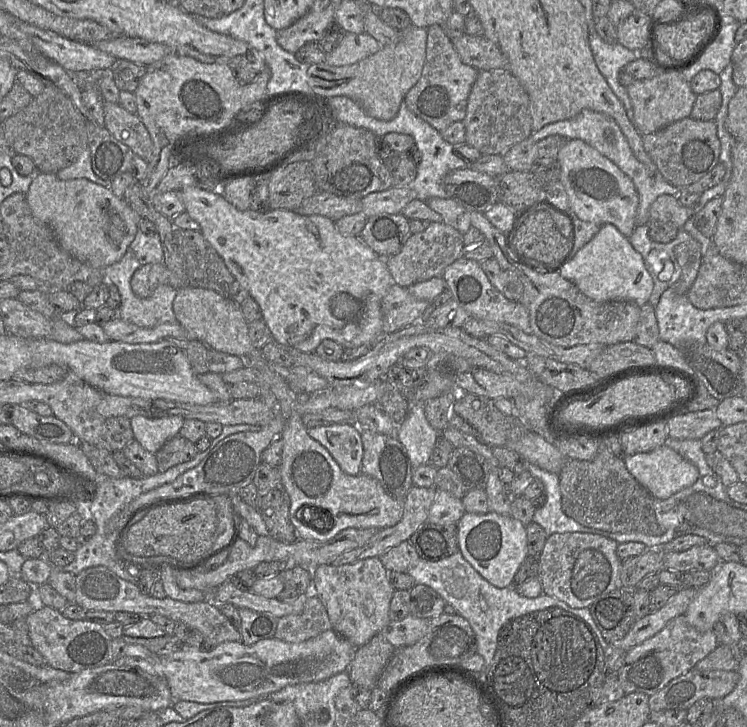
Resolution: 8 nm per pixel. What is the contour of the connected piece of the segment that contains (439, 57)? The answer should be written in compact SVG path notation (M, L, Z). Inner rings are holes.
M431 25L427 28L426 59L422 75L406 94L405 104L416 116L438 131L443 131L452 123L465 118L467 100L478 73L479 70L461 61L452 40L441 25Z

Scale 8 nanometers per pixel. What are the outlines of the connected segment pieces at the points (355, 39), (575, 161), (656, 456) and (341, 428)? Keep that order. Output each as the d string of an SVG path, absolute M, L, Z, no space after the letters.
M366 32L346 33L336 49L326 53L325 62L337 67L351 65L375 54L381 47L381 44Z
M568 140L559 150L556 161L560 166L559 182L564 186L569 200L568 208L574 217L586 222L614 225L629 238L636 227L636 212L639 204L638 193L631 179L612 161L582 140Z
M666 444L651 452L624 455L623 460L630 474L655 499L668 499L699 477L697 467Z
M331 424L308 429L309 435L321 443L343 472L355 476L362 473L363 442L361 430L352 424Z

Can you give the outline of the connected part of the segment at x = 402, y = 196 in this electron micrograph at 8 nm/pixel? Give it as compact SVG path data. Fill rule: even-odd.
M393 186L384 191L370 193L362 198L362 213L367 218L382 213L401 213L413 198L409 187Z

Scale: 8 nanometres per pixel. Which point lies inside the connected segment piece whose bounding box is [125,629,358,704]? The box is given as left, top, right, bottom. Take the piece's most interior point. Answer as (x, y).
(231, 671)

